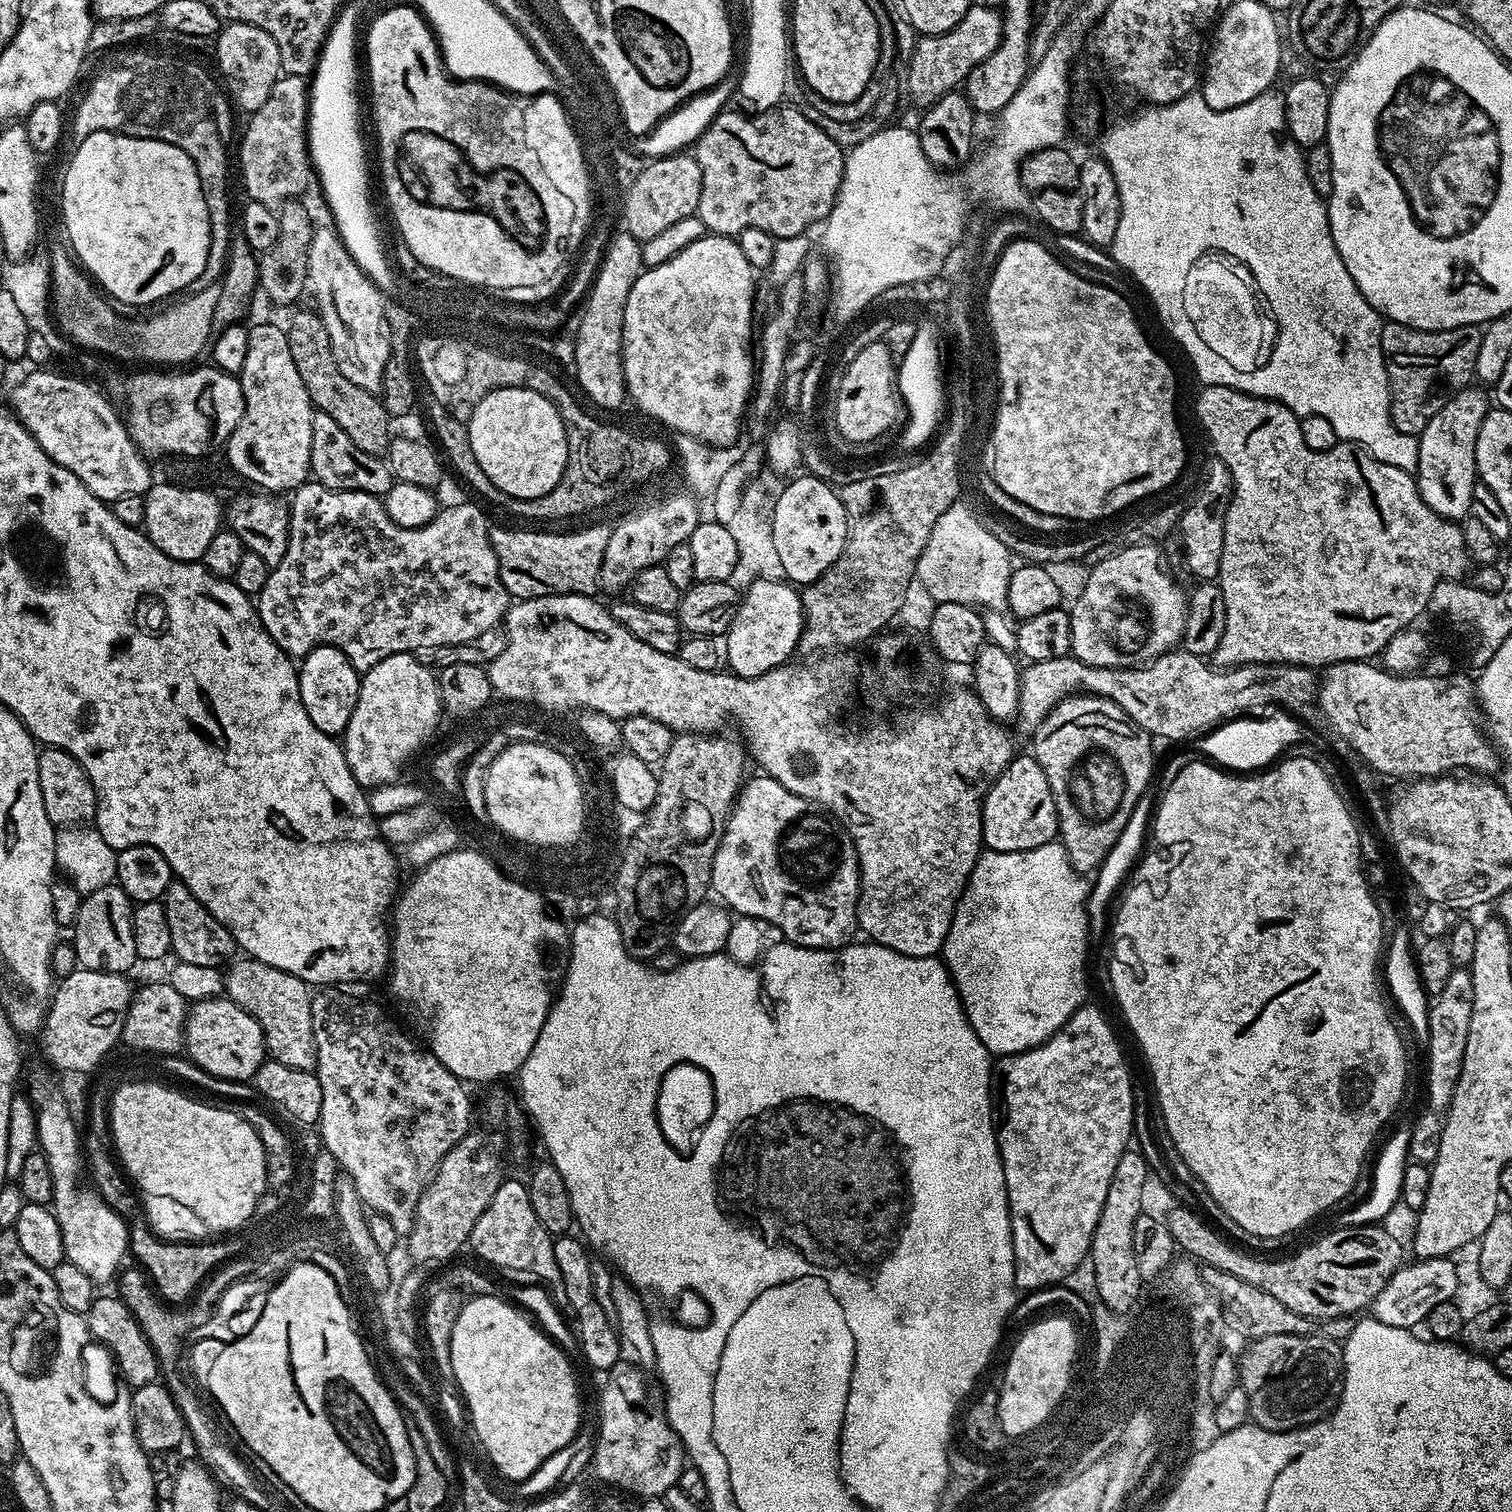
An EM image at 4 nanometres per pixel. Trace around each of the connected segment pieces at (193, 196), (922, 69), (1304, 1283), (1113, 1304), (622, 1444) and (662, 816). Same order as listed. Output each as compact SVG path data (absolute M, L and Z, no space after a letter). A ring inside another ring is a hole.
M95 132L79 141L75 146L77 147L76 153L73 154L72 161L69 162L68 169L64 172L64 189L60 192L60 204L64 207L64 228L68 231L68 240L72 243L73 250L76 251L75 259L83 265L87 275L113 301L121 300L124 304L156 304L159 300L167 301L185 290L191 289L202 274L202 270L206 270L206 258L212 241L208 207L195 162L173 144L167 144L161 140L143 140L137 136L125 136L119 132Z
M973 3L970 10L948 32L937 36L920 36L908 60L908 92L921 106L929 106L953 91L965 79L966 68L980 64L994 50L1002 34L1002 17L995 7ZM960 64L964 64L963 66Z
M1179 1214L1171 1215L1168 1224L1177 1235L1186 1235L1186 1240L1183 1242L1187 1245L1185 1253L1193 1255L1197 1252L1199 1258L1202 1259L1200 1261L1205 1265L1220 1264L1221 1268L1226 1268L1228 1273L1264 1292L1268 1292L1270 1296L1274 1296L1276 1300L1282 1302L1286 1308L1290 1308L1300 1316L1311 1320L1352 1316L1362 1308L1367 1309L1375 1296L1387 1284L1387 1280L1404 1262L1402 1259L1404 1248L1381 1226L1342 1226L1340 1230L1326 1234L1316 1242L1304 1247L1298 1254L1280 1261L1254 1258L1234 1250L1206 1226L1202 1227L1195 1236L1188 1234L1193 1228L1194 1222L1188 1215Z
M1129 1150L1118 1158L1114 1178L1110 1178L1110 1186L1106 1190L1106 1202L1098 1218L1098 1226L1092 1235L1090 1257L1097 1278L1097 1294L1103 1293L1108 1307L1117 1313L1123 1312L1125 1305L1139 1301L1142 1296L1138 1262L1134 1262L1134 1222L1138 1222L1143 1210L1141 1195L1146 1190L1149 1176L1148 1160L1142 1153Z
M621 1362L616 1364L607 1373L608 1381L604 1384L604 1389L600 1392L600 1424L598 1423L598 1431L595 1433L594 1447L592 1450L591 1471L596 1471L596 1476L604 1484L613 1484L616 1489L624 1494L631 1494L636 1498L660 1498L671 1488L677 1487L679 1482L679 1476L682 1475L684 1468L686 1467L686 1453L683 1444L680 1443L680 1436L672 1427L668 1421L665 1409L655 1400L654 1397L648 1393L648 1384L644 1381L644 1376L635 1368L632 1364L627 1362Z
M683 732L673 737L671 746L660 763L655 802L646 814L648 826L638 834L638 842L640 842L638 850L644 850L644 854L648 856L650 854L656 858L664 856L664 860L670 858L668 862L674 862L684 870L688 896L695 904L701 903L707 897L706 892L710 890L713 856L724 836L731 806L743 787L744 764L748 762L748 754L743 741L735 735L732 735L733 737L724 735L728 734ZM692 838L696 840L696 848L682 848Z

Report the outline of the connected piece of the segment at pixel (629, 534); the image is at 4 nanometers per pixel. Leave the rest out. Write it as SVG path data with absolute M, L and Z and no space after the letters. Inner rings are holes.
M676 492L673 496L664 496L657 504L648 504L641 512L628 516L620 525L615 525L610 534L610 542L606 542L606 554L600 571L601 589L612 594L629 587L632 579L655 564L663 564L666 554L674 550L674 546L687 544L700 522L697 510L697 497L688 492Z

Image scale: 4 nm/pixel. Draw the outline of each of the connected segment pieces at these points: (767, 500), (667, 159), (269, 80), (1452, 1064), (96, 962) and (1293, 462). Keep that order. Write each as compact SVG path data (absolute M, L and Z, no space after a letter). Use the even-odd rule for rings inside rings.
M764 466L747 485L742 498L742 506L732 516L732 520L727 523L739 552L738 563L734 566L734 571L730 574L727 582L737 590L747 588L753 580L776 580L784 576L782 564L775 556L777 551L774 547L772 534L771 512L781 490L780 482L777 482L775 475L777 476L777 473L773 469Z
M673 154L653 159L645 163L633 185L622 197L624 204L623 231L629 232L635 240L645 241L655 238L661 230L666 230L681 218L690 218L698 210L698 198L702 194L702 170L695 155Z
M228 22L221 27L214 43L216 43L216 64L221 72L219 75L221 77L224 75L232 83L230 96L235 107L237 104L244 114L256 112L258 106L262 106L262 102L270 98L274 82L282 75L278 42L274 42L274 38L270 38L270 34L266 34L266 30L258 26Z
M1464 966L1453 967L1450 978L1446 981L1446 987L1442 994L1438 994L1428 1009L1428 1100L1433 1109L1444 1110L1452 1102L1452 1095L1456 1089L1456 1083L1462 1070L1462 1058L1466 1054L1466 1034L1470 1030L1470 1014L1474 1002L1474 982L1471 971Z
M113 882L84 896L78 918L70 929L72 948L76 951L76 964L95 972L127 973L138 957L134 950L132 910L134 904L128 895Z
M1209 384L1199 390L1201 392L1196 400L1196 416L1216 451L1213 452L1215 459L1224 463L1226 475L1232 480L1232 500L1224 515L1222 562L1218 577L1222 598L1226 598L1226 630L1222 630L1222 642L1218 642L1214 653L1217 668L1236 668L1240 664L1298 664L1301 668L1323 670L1329 664L1371 661L1383 653L1394 634L1415 625L1416 619L1427 608L1429 611L1437 591L1436 584L1440 579L1456 580L1463 577L1460 575L1469 568L1470 557L1464 549L1460 524L1442 518L1437 512L1430 510L1430 506L1426 506L1413 473L1393 464L1378 462L1359 444L1341 442L1325 452L1310 450L1310 446L1302 442L1300 417L1279 400L1251 396L1249 392L1239 392L1237 388L1227 388L1221 384Z

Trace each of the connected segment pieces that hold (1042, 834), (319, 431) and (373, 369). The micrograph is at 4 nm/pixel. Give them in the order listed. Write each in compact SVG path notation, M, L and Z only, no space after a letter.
M1017 755L1004 768L991 790L984 795L982 810L983 847L994 852L1025 852L1051 844L1060 830L1054 794L1036 757Z
M316 410L313 411L313 433L310 434L311 475L319 483L328 488L335 488L338 492L369 492L372 496L383 498L392 489L394 477L391 468L379 456L366 454L366 450L358 450L354 442L330 418L330 414Z
M332 226L317 227L313 231L308 255L308 288L310 296L312 292L313 298L316 299L315 307L324 320L327 333L330 334L331 353L334 354L334 362L338 370L354 385L368 392L377 393L381 386L381 378L384 377L386 362L392 358L386 315L383 314L386 297L382 289L358 266L358 262L354 262L346 246L336 244L339 237L339 232Z

